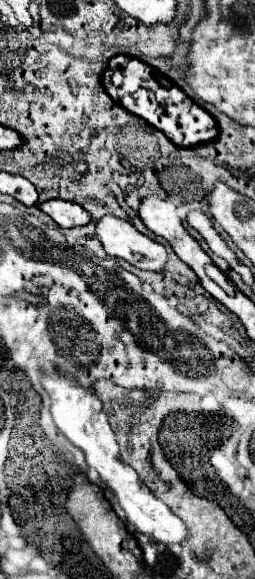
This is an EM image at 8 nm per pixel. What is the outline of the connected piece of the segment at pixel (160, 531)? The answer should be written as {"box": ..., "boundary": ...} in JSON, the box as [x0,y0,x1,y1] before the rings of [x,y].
{"box":[41,372,187,544],"boundary":[[[43,372],[41,384],[47,390],[47,394],[51,396],[51,414],[53,414],[53,420],[55,420],[57,428],[77,448],[81,448],[85,452],[87,464],[91,468],[95,468],[99,472],[101,480],[113,490],[113,494],[117,496],[119,506],[127,514],[127,520],[139,532],[153,536],[157,542],[181,544],[185,540],[185,536],[187,536],[185,524],[161,500],[157,500],[153,496],[153,492],[145,484],[141,484],[137,472],[127,462],[121,460],[119,446],[117,446],[117,440],[115,440],[115,432],[107,422],[107,414],[103,412],[103,402],[95,394],[95,390],[79,386],[71,378],[65,378],[61,372],[55,372],[55,374]]]}

